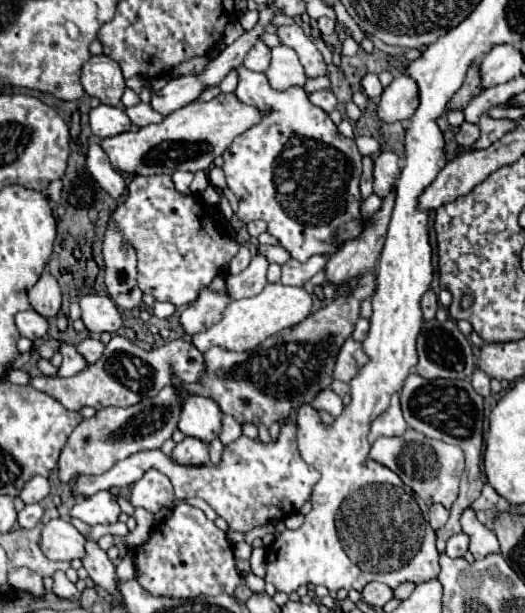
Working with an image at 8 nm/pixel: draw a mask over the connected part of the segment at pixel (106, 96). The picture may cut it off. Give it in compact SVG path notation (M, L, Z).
M92 55L84 63L80 83L90 97L98 97L104 105L120 105L120 97L126 89L118 63L106 55Z

